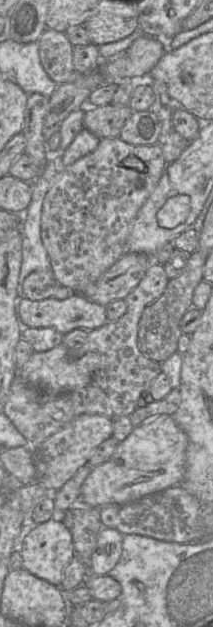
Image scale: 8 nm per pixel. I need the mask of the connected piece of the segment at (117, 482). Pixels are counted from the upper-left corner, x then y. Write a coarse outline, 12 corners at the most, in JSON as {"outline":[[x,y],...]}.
{"outline":[[150,416],[91,469],[81,502],[125,504],[181,485],[187,434]]}

